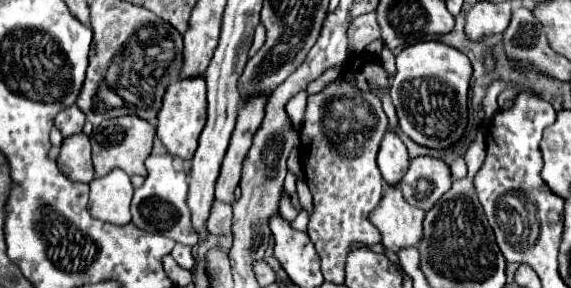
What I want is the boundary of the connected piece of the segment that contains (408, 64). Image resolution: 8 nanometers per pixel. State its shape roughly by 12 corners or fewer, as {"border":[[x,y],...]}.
{"border":[[438,40],[396,56],[402,132],[446,148],[468,122],[468,56]]}

